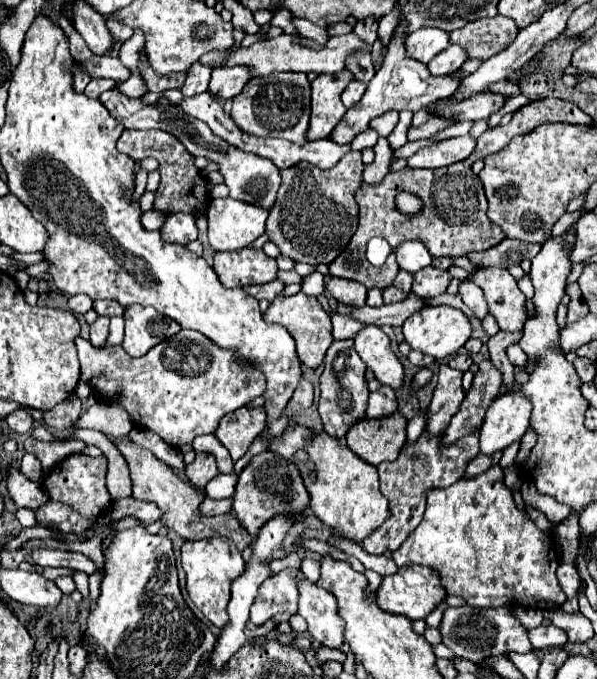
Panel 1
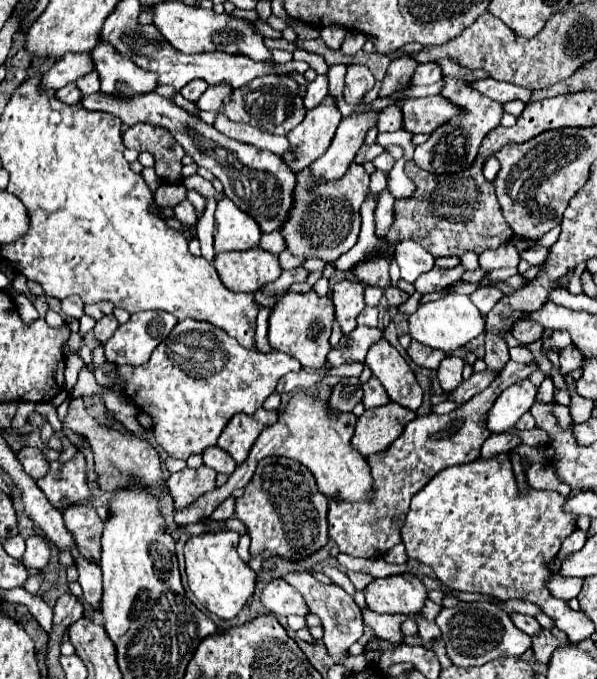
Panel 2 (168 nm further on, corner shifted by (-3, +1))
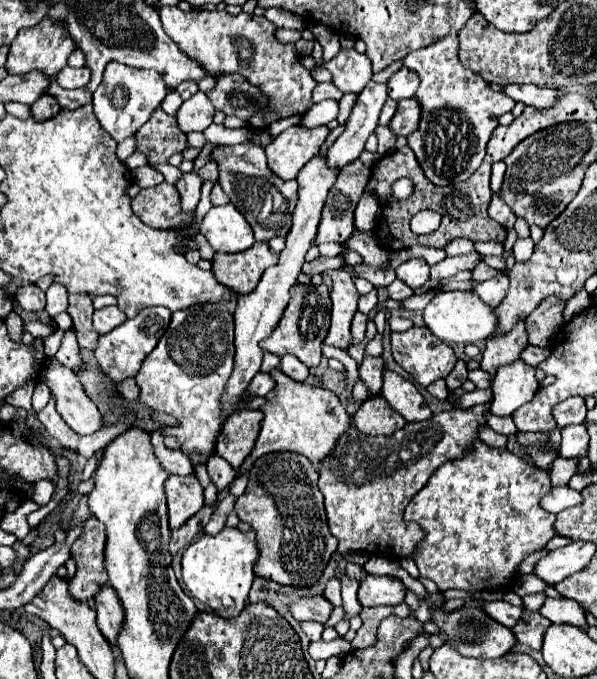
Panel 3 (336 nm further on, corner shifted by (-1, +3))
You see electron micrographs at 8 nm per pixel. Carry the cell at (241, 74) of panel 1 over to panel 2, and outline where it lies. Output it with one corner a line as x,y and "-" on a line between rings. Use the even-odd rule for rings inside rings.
224,84
208,86
208,90
196,100
196,106
198,110
220,110
224,96
230,96
230,94
232,94
230,86
224,86

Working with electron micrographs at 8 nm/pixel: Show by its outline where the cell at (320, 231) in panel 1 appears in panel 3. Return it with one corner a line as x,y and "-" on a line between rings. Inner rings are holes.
354,160
342,168
336,184
328,192
314,246
324,242
344,244
354,234
354,210
368,180
370,168
360,160

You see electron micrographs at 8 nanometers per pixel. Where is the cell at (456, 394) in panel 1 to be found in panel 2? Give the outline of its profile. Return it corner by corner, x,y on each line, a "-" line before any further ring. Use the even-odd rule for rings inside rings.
484,370
484,372
474,372
468,380
464,380
454,392
450,392
450,400
456,404
468,402
472,396
480,394
484,388
490,386
490,382
498,376
496,370

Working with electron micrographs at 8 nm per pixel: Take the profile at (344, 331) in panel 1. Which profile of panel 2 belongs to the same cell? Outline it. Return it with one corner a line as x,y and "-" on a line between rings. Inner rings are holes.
366,306
366,308
358,314
358,324
364,324
364,326
378,326
378,308

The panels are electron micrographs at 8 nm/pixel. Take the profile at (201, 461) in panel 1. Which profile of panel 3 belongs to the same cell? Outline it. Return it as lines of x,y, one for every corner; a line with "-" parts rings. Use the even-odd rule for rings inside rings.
170,474
164,484
164,490
168,498
168,518
172,530
180,528
182,522
186,522
190,516
194,516
194,512
204,506
204,488
194,474

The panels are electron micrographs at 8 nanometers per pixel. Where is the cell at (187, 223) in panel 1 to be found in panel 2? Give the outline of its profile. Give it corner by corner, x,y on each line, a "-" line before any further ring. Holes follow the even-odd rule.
182,200
176,208
174,208
176,218
184,224
184,226
194,226
196,224
196,210
192,206
190,200

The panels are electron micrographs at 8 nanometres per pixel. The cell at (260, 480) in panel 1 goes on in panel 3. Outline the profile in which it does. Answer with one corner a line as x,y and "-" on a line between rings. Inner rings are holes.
294,452
260,456
248,472
248,488
240,498
236,498
234,512
256,532
258,560
254,572
278,584
314,584
336,550
336,540
326,524
318,472
310,460

